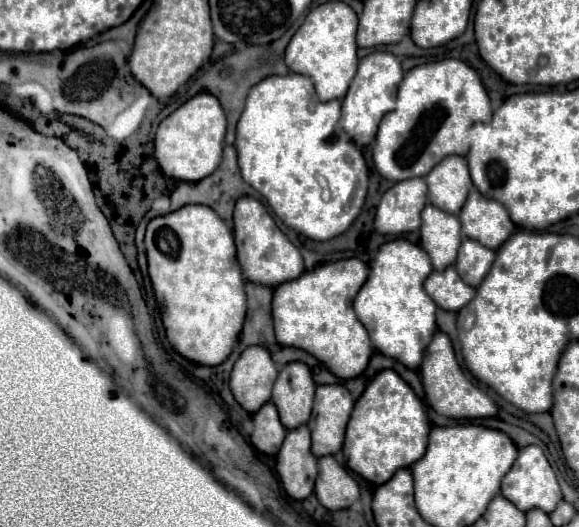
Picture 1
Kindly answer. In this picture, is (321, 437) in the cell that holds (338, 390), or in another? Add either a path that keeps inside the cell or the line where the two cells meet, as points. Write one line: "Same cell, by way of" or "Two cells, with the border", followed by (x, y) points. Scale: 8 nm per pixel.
Same cell, by way of (326, 405), (329, 422), (321, 431)

